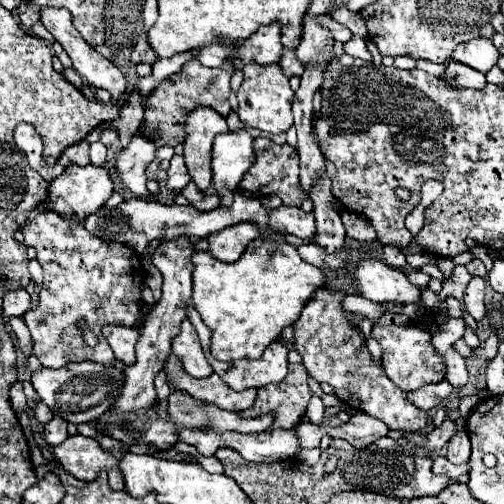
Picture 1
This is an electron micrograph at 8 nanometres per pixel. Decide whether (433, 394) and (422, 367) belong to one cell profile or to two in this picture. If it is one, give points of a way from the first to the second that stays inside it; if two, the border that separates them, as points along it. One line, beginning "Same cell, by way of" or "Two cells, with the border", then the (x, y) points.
Two cells, with the border (407, 394), (409, 392), (417, 391), (418, 389), (421, 389), (422, 387), (431, 384), (441, 383), (442, 379), (445, 378)

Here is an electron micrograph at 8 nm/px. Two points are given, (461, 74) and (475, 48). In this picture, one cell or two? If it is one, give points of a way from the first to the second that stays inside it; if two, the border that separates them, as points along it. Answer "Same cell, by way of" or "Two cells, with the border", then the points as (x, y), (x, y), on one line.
Two cells, with the border (451, 60), (459, 61), (460, 63), (465, 63), (466, 65), (473, 67), (475, 70), (481, 71), (482, 73), (486, 74)

